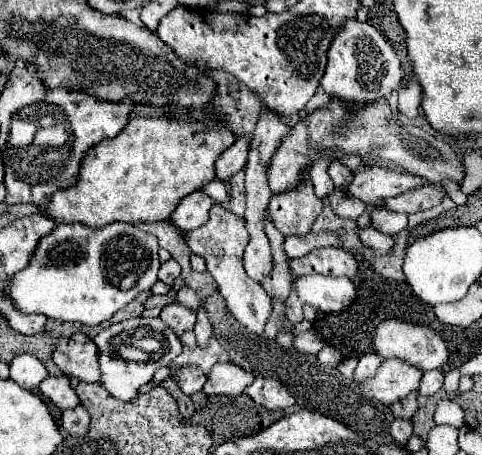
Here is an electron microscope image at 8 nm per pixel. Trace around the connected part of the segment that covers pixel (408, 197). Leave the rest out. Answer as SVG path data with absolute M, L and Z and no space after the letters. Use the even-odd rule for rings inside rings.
M424 185L424 187L410 189L408 193L402 193L402 195L394 197L394 199L388 199L386 209L410 215L410 213L416 213L420 209L436 207L444 197L446 197L444 189L434 187L434 185Z

